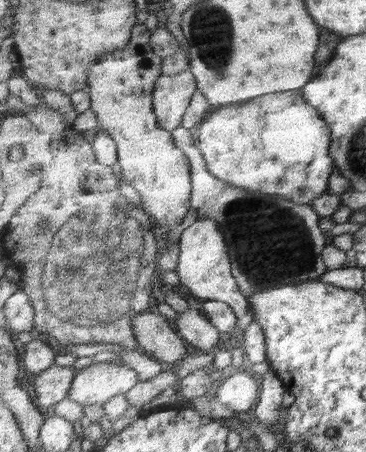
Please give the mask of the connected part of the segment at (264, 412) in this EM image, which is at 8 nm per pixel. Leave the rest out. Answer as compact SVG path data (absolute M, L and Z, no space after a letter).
M274 368L268 369L260 379L262 392L254 418L272 427L274 422L280 418L279 411L284 408L282 402L284 402L284 394L288 390L280 373Z

